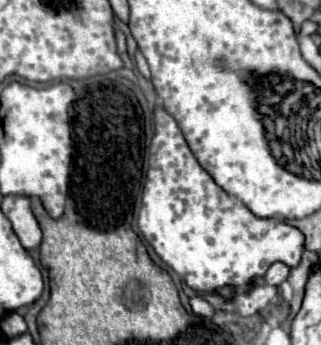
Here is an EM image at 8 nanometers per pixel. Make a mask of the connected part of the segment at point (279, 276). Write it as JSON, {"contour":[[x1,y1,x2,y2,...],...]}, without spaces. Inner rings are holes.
{"contour":[[274,263,274,265,268,269,268,273,264,275,264,281,266,281,268,285,280,285,282,281,288,279,288,275,290,275,290,267,288,267,288,265,284,265,284,263]]}

